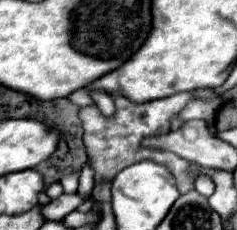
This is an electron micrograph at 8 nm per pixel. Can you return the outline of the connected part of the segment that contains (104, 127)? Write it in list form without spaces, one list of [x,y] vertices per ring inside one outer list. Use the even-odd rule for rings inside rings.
[[[201,88],[197,92],[183,92],[183,94],[175,94],[169,98],[161,98],[161,100],[151,100],[151,102],[143,102],[143,104],[135,104],[123,96],[117,98],[117,112],[111,118],[105,118],[101,114],[101,110],[97,108],[97,104],[85,106],[79,110],[79,118],[83,122],[85,128],[85,148],[87,148],[87,156],[91,160],[91,166],[95,170],[95,180],[113,180],[123,168],[137,164],[145,158],[165,164],[169,166],[169,170],[173,170],[175,178],[177,178],[177,188],[181,190],[181,194],[189,192],[195,188],[195,180],[189,176],[189,162],[183,158],[177,158],[175,154],[165,154],[165,152],[157,152],[157,150],[149,150],[141,146],[141,140],[147,136],[157,136],[157,134],[165,134],[165,130],[171,128],[171,116],[179,114],[195,96],[199,96],[201,100],[217,100],[219,97],[217,92],[211,88]]]

